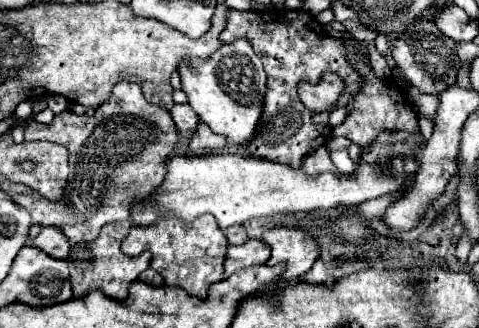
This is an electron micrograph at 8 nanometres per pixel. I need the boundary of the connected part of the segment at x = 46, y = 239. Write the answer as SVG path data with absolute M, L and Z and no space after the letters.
M52 226L42 228L42 232L32 240L32 246L42 250L48 256L60 258L60 260L64 260L70 252L70 244L68 244L68 240L64 240L64 234L60 234L60 230L56 230Z

